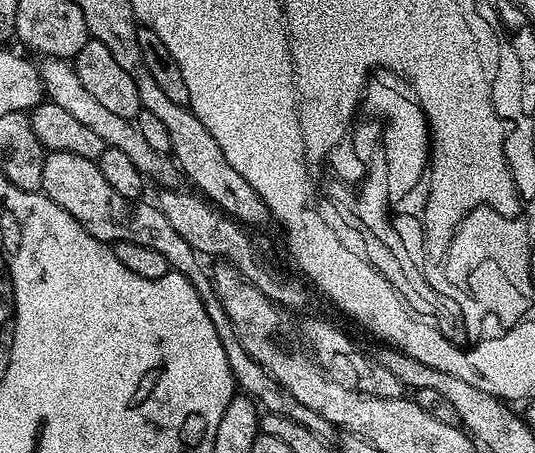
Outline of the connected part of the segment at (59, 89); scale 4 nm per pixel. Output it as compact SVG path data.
M44 58L42 62L43 90L50 102L61 105L61 109L65 109L76 121L82 121L91 132L97 133L97 137L101 137L101 141L107 147L121 149L122 152L127 153L140 173L148 180L156 179L157 182L163 183L159 185L167 189L174 188L178 184L175 182L181 179L181 172L174 158L154 151L145 142L145 137L141 137L141 133L136 129L132 120L117 117L117 113L112 113L110 109L105 109L105 105L101 105L101 101L96 101L89 94L89 89L85 89L85 85L81 85L81 77L77 77L74 66L68 60Z

